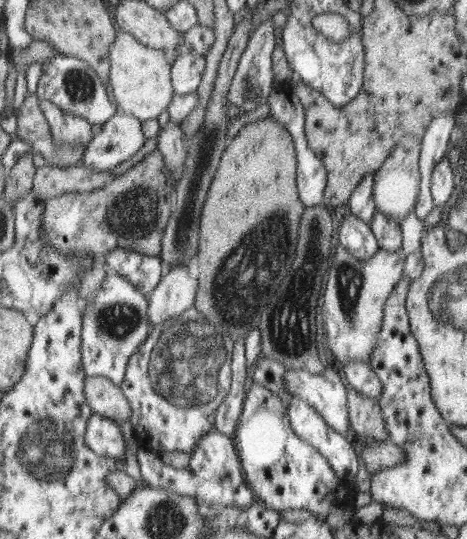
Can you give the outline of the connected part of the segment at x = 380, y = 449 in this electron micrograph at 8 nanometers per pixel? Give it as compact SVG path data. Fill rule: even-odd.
M389 441L365 442L360 452L371 479L380 469L394 467L406 459L402 448Z

